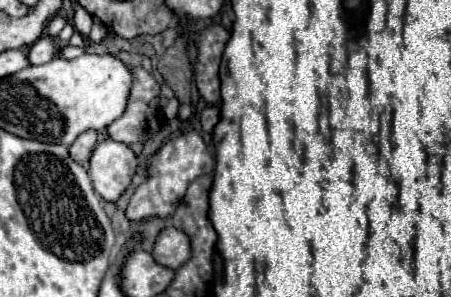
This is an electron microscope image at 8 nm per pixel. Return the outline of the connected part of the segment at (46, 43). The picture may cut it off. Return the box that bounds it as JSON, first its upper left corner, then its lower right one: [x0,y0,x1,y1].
[26,36,58,66]

